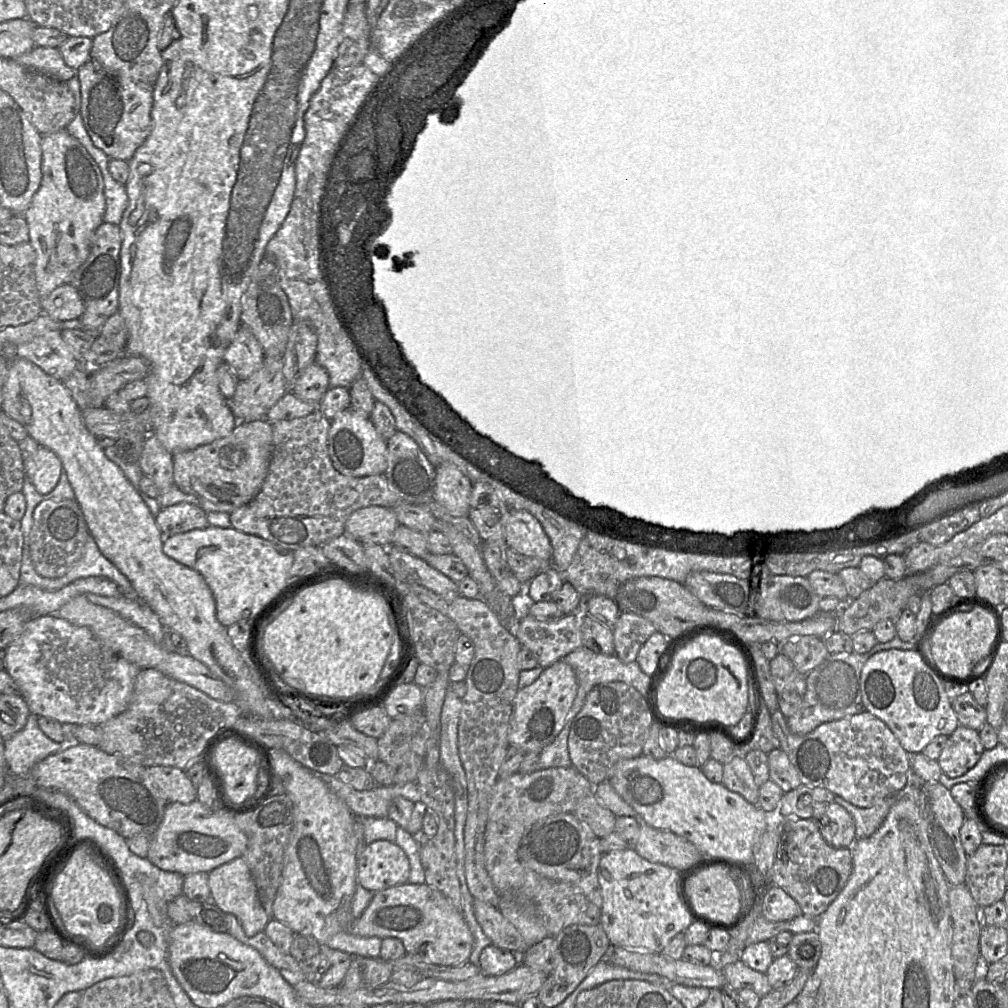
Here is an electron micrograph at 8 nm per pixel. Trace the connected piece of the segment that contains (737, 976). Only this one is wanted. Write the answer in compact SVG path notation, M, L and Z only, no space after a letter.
M741 960L720 969L725 977L727 988L733 988L738 991L741 989L750 989L761 998L773 990L766 974L751 969Z

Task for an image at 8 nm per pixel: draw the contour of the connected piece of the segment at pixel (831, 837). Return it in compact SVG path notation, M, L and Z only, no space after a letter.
M832 802L818 811L815 819L821 835L834 848L850 848L855 842L853 817L841 805Z

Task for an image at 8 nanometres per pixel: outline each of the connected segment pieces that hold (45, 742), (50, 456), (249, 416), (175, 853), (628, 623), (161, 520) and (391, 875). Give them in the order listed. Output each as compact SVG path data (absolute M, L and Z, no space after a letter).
M30 714L20 731L4 739L4 756L10 777L26 777L37 762L66 745L49 739L40 730L37 718L37 715Z
M39 447L32 457L23 460L23 466L25 476L39 494L51 492L63 470L60 459L45 447Z
M265 356L262 366L249 378L238 380L230 410L238 423L262 420L287 392L282 358Z
M195 800L189 804L167 803L163 819L150 837L147 859L158 868L188 875L210 872L218 866L241 857L247 846L247 837L239 829L234 816L210 809Z
M621 612L613 629L615 655L624 663L636 661L642 645L656 628L651 622L631 612Z
M178 503L161 508L155 522L164 537L189 532L207 527L206 512L199 506L189 503Z
M395 842L367 844L357 859L357 882L372 893L408 883L409 875L408 857Z

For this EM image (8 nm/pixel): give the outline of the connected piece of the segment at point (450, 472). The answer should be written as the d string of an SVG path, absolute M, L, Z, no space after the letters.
M443 463L435 468L434 501L455 517L467 517L472 483L457 466Z

